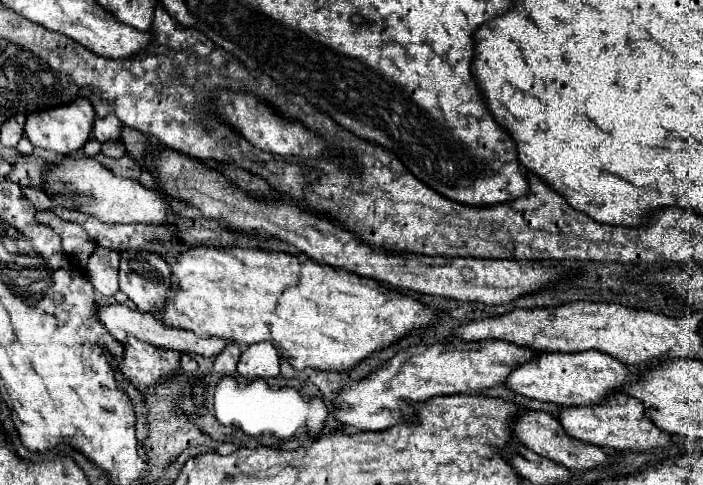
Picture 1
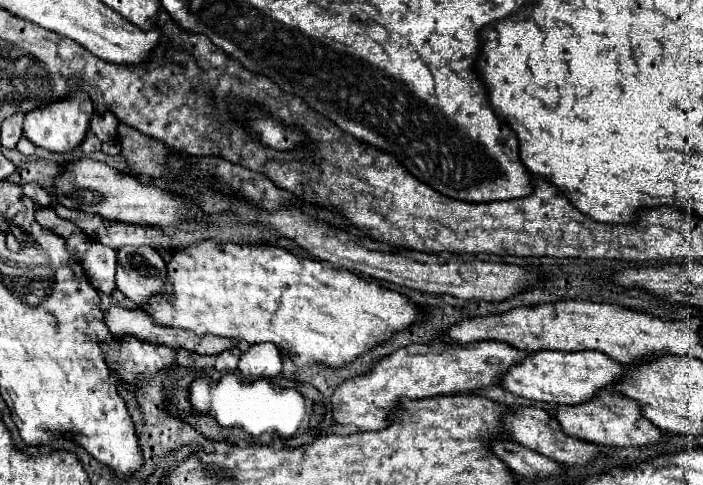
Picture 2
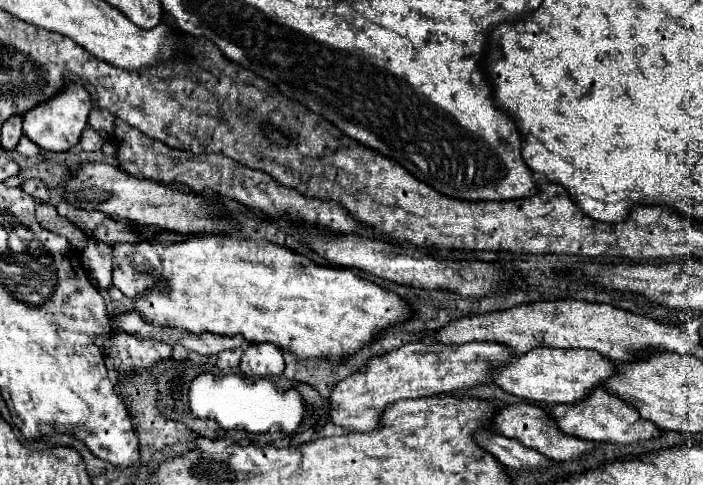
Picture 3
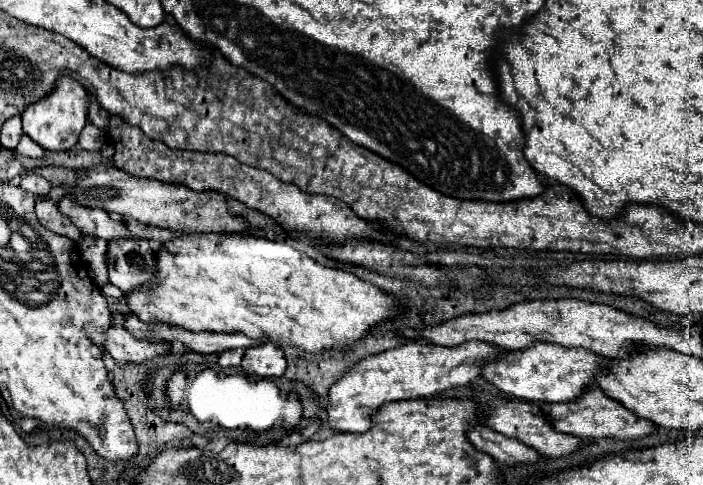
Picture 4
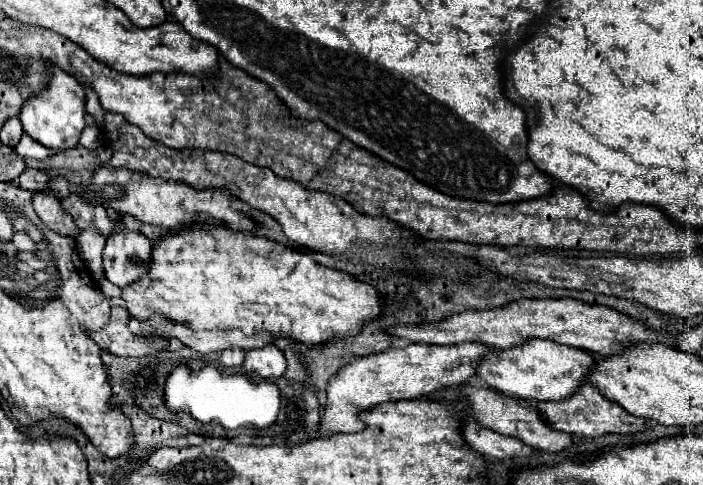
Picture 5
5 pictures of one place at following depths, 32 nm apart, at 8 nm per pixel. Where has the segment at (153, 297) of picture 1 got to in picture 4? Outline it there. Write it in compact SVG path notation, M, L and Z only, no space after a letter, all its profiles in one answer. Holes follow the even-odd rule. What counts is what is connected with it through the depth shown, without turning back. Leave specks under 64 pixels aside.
M138 236L110 240L106 262L110 282L122 292L130 292L132 288L138 288L144 280L150 280L152 268L156 266L150 240Z

